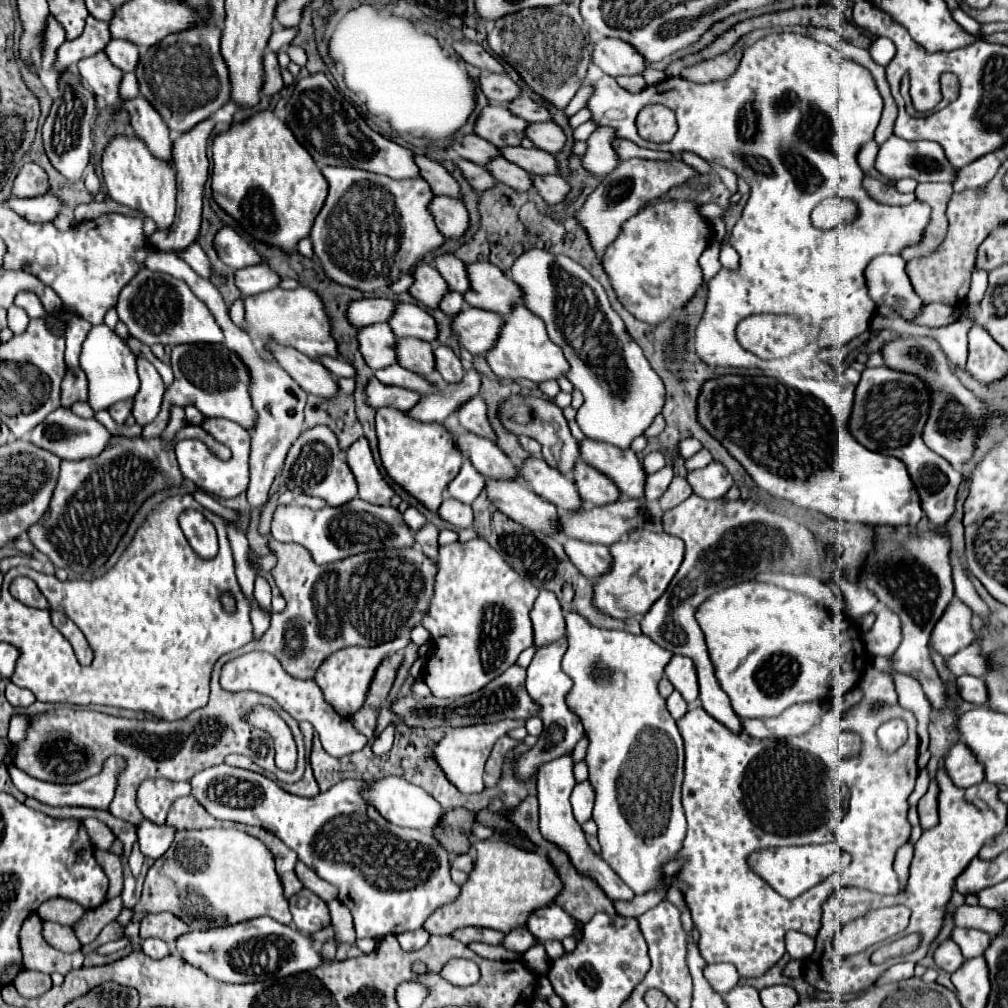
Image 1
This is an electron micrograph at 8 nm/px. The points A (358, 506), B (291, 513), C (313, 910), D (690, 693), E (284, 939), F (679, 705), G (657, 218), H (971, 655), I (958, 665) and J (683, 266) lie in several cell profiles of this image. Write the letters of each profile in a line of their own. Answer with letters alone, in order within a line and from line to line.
A B
C
D
E
F
G J
H I

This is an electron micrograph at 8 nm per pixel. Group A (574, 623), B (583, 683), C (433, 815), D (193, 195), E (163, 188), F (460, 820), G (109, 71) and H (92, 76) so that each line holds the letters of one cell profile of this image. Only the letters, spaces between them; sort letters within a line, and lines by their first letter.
A B
C
D
E
F
G H

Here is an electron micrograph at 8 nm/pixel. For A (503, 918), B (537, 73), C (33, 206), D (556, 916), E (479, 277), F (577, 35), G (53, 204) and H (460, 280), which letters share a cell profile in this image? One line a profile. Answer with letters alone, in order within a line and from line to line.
A
B F
C G
D
E
H

